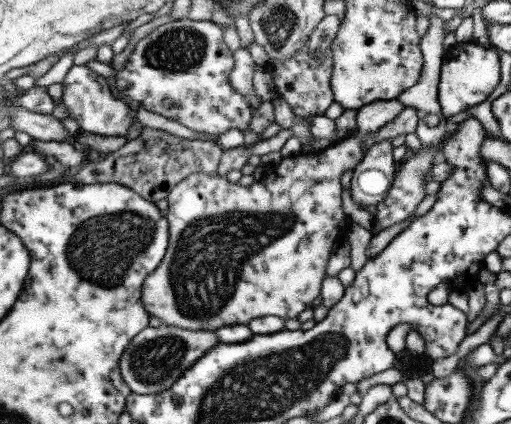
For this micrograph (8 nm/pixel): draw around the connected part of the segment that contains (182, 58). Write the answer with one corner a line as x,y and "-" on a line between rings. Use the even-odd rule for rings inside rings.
177,20
155,28
137,42
127,66
117,72
117,90
129,100
137,100
145,110
157,112
167,120
177,120
189,130
221,136
229,130
247,130
253,116
263,106
263,98
243,96
231,88
231,68
235,58
225,44
225,30
213,20

